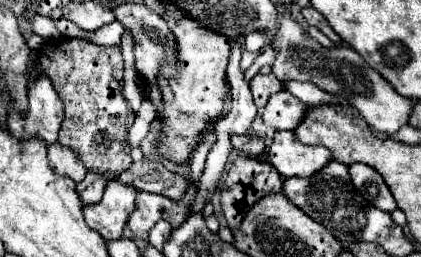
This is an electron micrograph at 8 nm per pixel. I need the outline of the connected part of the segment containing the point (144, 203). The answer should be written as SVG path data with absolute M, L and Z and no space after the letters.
M193 183L189 185L189 191L185 191L183 199L179 199L179 201L165 199L165 195L139 191L137 199L135 199L135 209L129 215L127 225L133 231L133 235L143 241L147 241L151 227L159 219L169 221L173 225L173 229L177 229L187 219L195 195L197 195L197 185L193 185Z

